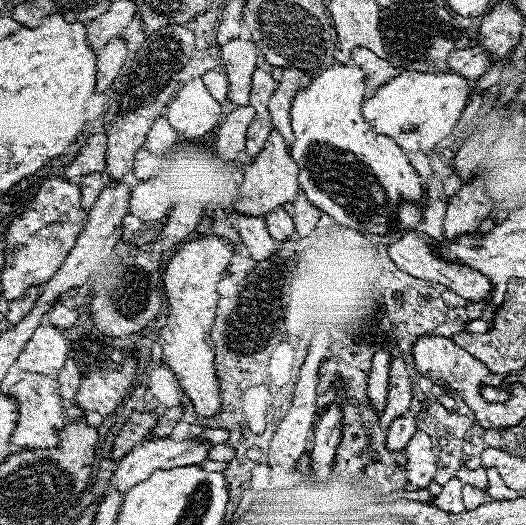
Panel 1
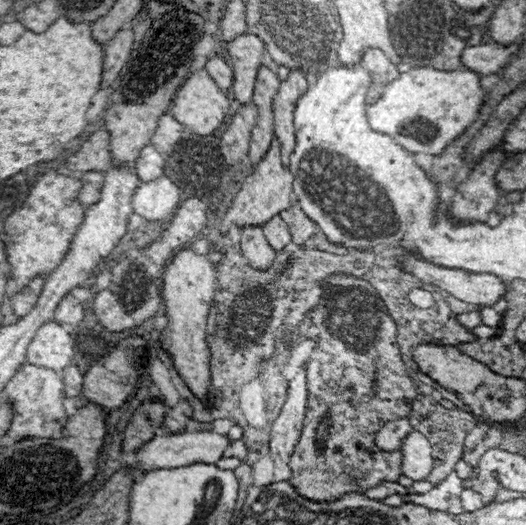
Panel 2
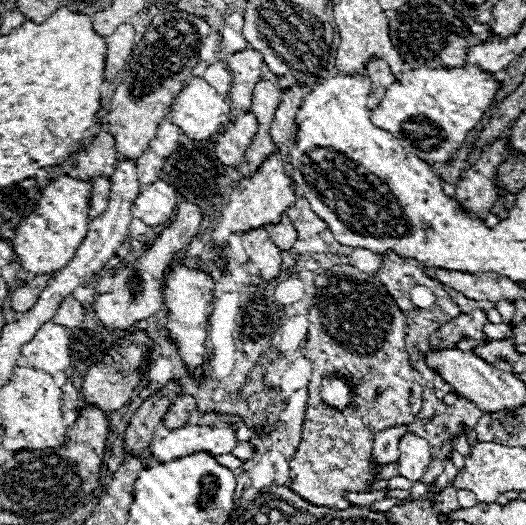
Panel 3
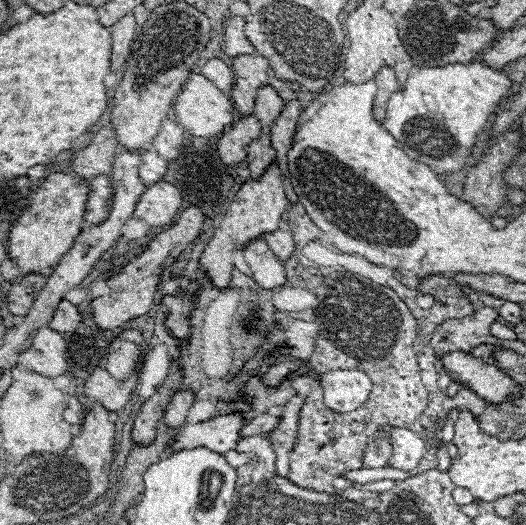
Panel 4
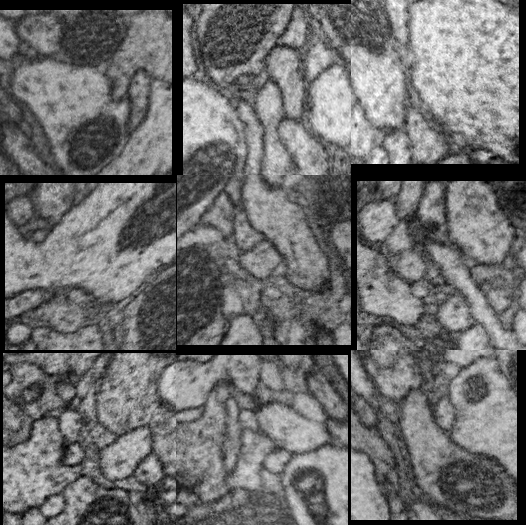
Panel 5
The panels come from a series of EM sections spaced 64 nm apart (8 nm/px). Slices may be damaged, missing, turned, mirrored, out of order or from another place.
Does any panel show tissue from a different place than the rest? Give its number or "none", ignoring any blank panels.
none

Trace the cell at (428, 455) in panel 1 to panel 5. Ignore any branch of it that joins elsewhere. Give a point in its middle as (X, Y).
(117, 460)

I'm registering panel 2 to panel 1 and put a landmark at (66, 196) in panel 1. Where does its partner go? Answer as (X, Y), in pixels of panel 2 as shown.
(60, 190)

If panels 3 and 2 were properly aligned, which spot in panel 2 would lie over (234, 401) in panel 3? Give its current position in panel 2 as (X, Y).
(234, 400)

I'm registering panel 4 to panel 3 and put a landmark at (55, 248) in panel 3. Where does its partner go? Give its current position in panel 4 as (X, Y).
(44, 252)

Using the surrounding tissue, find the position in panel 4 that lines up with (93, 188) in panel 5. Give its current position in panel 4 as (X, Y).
(445, 182)

